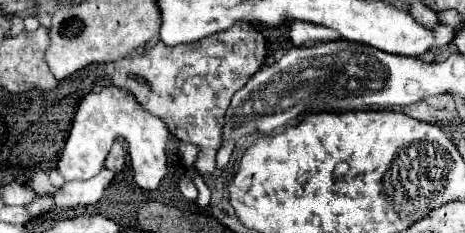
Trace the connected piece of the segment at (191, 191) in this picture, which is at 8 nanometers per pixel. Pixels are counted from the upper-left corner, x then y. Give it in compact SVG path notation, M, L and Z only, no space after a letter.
M189 171L178 177L177 183L179 190L187 200L195 202L195 198L197 198L197 188L190 179L187 179L187 176L190 176Z

